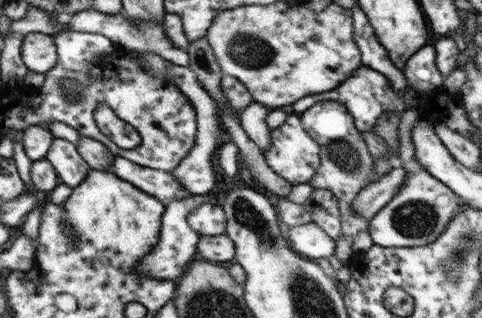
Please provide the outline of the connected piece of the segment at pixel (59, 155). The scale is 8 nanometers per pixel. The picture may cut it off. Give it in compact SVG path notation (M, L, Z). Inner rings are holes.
M55 138L55 143L45 159L53 164L59 181L73 190L86 179L90 170L90 166L79 156L76 147L68 140L60 138Z

